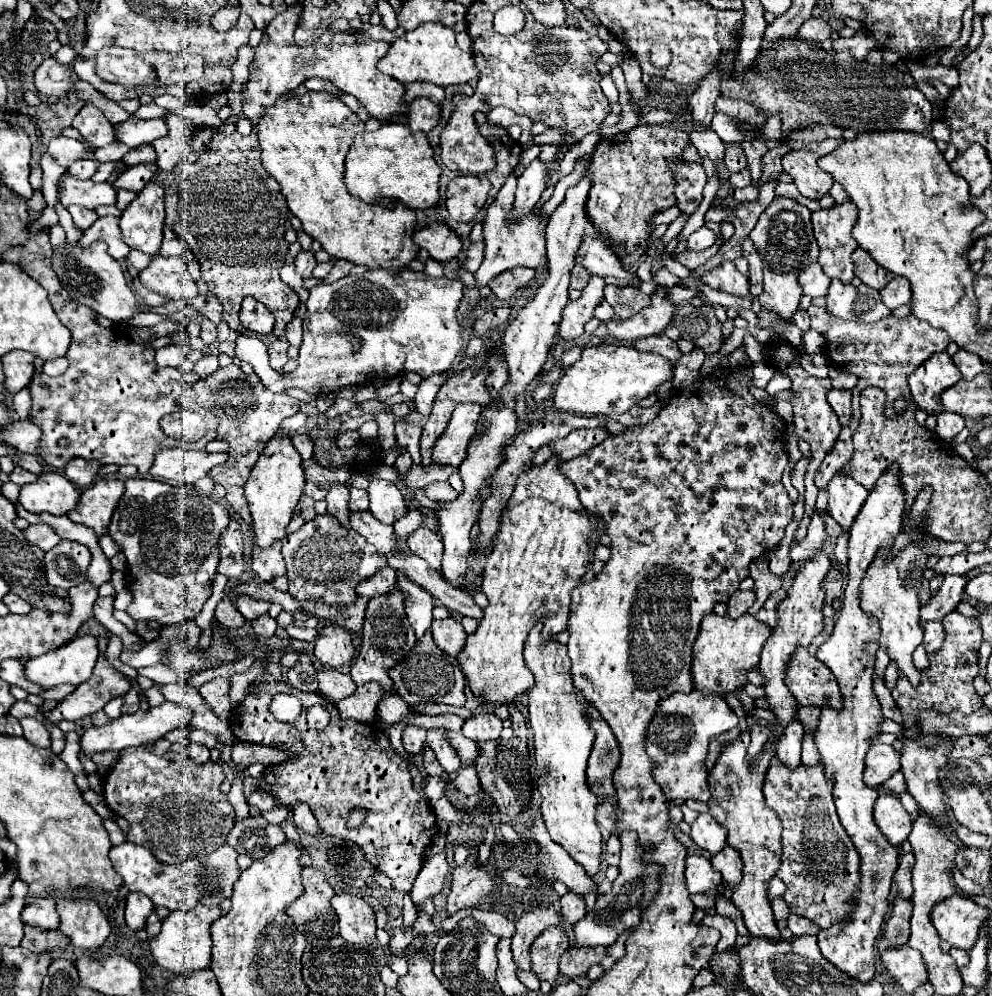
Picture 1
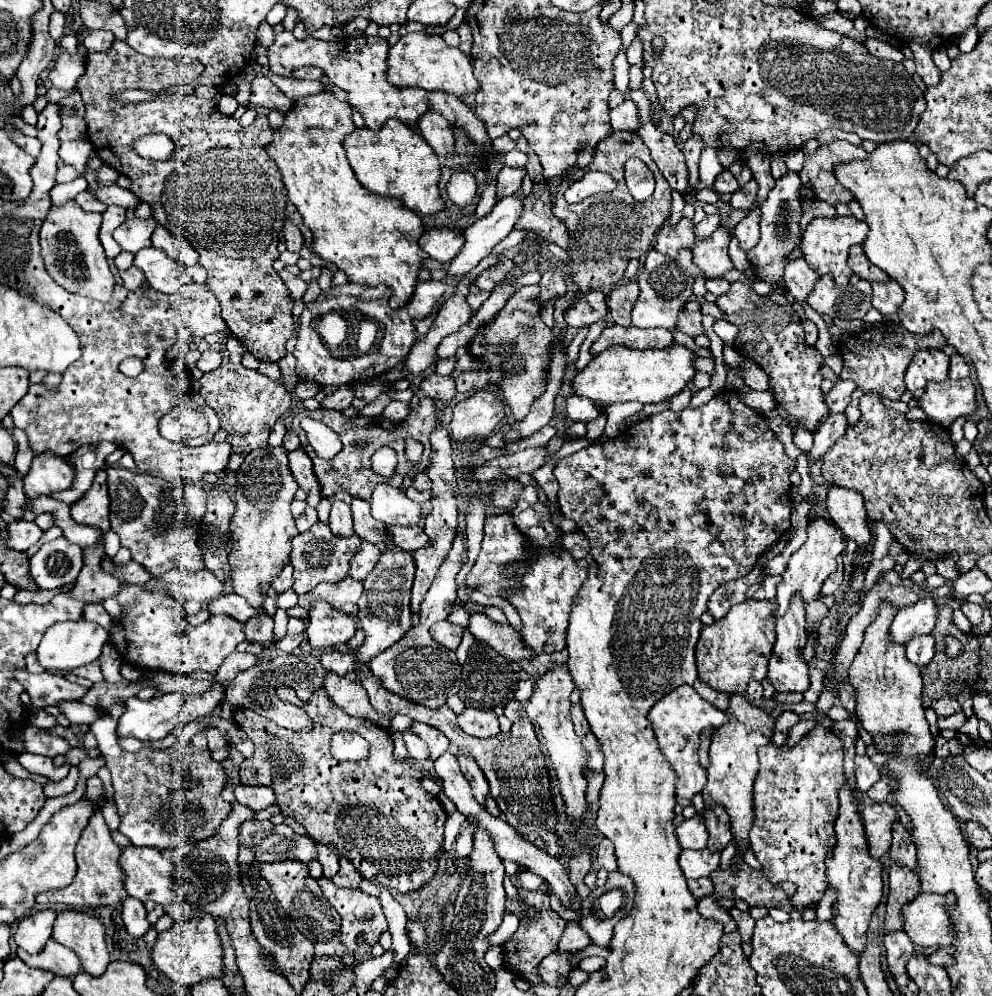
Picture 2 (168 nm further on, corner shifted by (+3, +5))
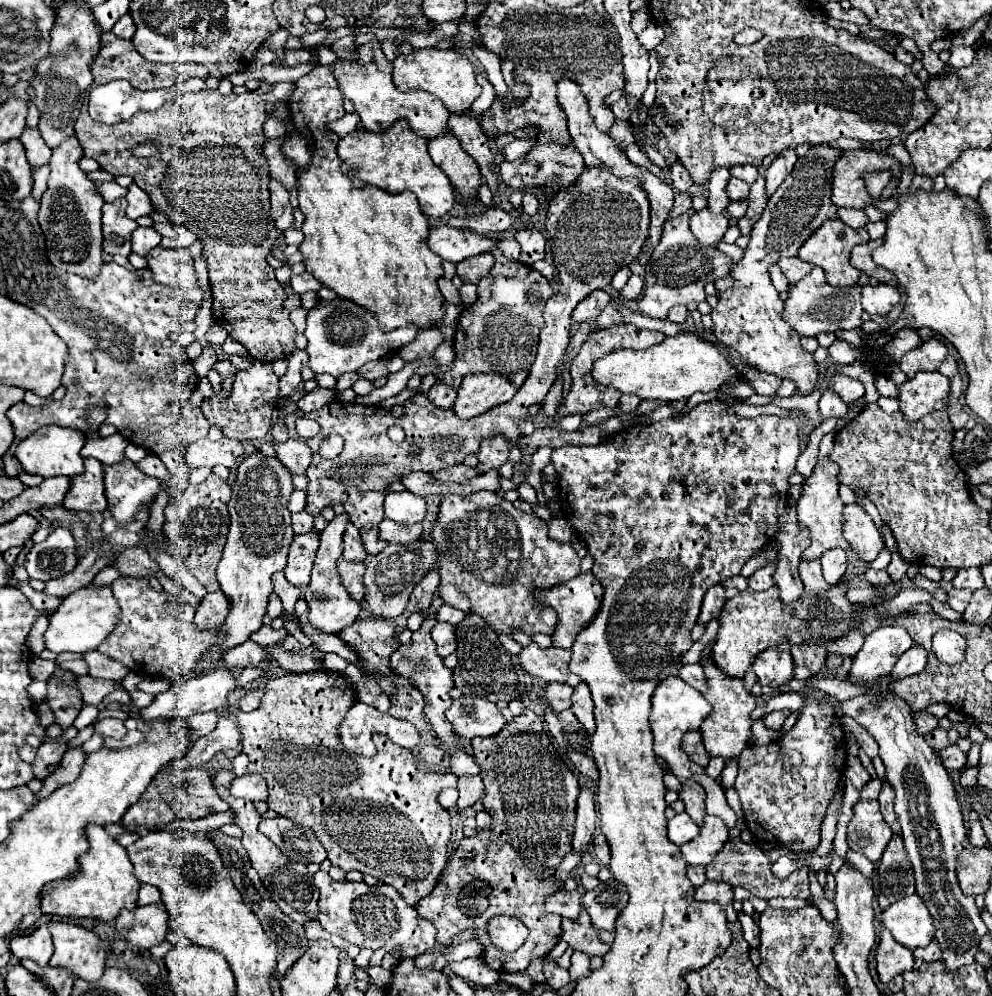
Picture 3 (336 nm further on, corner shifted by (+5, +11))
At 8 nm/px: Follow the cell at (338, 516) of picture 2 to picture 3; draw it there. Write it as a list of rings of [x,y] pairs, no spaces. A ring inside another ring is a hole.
[[[338,514],[338,516],[334,516],[334,520],[330,520],[326,524],[324,532],[320,534],[320,548],[316,552],[312,580],[304,592],[304,598],[310,608],[308,622],[326,634],[340,634],[340,630],[352,626],[360,614],[360,604],[348,596],[348,592],[344,590],[340,576],[336,572],[336,560],[342,556],[342,534],[344,534],[344,528],[348,522],[350,522],[348,514]]]

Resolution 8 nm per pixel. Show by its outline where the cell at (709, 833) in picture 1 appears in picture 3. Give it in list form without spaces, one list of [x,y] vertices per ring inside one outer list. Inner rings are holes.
[[[686,812],[676,814],[672,820],[668,820],[668,838],[676,846],[682,846],[688,840],[694,840],[694,836],[698,834],[700,834],[700,826],[694,824],[694,820]]]

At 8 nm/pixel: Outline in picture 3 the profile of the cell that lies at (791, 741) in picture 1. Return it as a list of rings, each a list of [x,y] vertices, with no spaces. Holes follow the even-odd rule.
[[[778,710],[778,712],[770,712],[770,714],[764,714],[762,716],[762,722],[768,726],[768,728],[772,728],[772,730],[780,730],[782,728],[782,724],[784,724],[784,720],[786,720],[786,710]]]

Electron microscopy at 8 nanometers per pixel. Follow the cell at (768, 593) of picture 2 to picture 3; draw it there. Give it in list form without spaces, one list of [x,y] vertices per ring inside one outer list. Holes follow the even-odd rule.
[[[772,564],[756,570],[756,572],[748,578],[750,590],[764,592],[764,590],[768,590],[768,588],[774,588],[774,586],[776,586],[776,582],[774,582],[774,570],[776,570],[776,568],[772,568]]]

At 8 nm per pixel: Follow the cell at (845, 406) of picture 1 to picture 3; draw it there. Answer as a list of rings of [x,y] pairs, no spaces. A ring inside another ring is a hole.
[[[836,374],[828,382],[828,390],[836,392],[846,404],[848,402],[854,402],[854,400],[858,400],[858,398],[864,396],[864,386],[858,380],[854,380],[850,376],[842,376],[842,374]]]

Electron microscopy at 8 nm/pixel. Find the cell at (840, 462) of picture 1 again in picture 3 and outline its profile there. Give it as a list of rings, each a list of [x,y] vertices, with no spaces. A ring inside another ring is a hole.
[[[824,390],[822,398],[820,398],[820,412],[822,412],[824,420],[828,420],[828,418],[842,418],[842,416],[846,416],[848,406],[840,400],[840,396],[836,396],[830,390]]]

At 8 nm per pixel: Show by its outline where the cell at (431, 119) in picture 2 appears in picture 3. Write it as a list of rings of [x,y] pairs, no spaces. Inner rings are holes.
[[[444,132],[434,140],[428,140],[432,160],[446,172],[452,186],[458,188],[462,204],[472,204],[480,186],[480,172],[474,158],[462,148],[460,140],[452,132]]]

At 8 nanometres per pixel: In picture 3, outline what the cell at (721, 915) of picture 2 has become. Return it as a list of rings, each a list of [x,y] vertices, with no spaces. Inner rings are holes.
[[[708,880],[708,882],[704,882],[700,888],[696,888],[694,898],[696,898],[698,902],[718,902],[718,904],[722,904],[728,922],[736,922],[736,920],[738,920],[738,916],[736,916],[736,912],[734,912],[734,908],[732,908],[734,896],[732,896],[732,886],[730,886],[730,884],[710,882],[710,880]]]

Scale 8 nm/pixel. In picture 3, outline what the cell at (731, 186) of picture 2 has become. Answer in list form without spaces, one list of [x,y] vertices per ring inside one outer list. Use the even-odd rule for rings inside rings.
[[[734,176],[728,180],[728,198],[730,200],[746,200],[748,190],[750,190],[750,186],[744,180],[738,180]]]

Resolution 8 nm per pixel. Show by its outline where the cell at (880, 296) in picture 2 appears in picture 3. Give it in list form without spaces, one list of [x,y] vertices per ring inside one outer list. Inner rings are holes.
[[[866,284],[862,288],[862,308],[868,314],[888,314],[900,300],[898,290],[892,284]]]

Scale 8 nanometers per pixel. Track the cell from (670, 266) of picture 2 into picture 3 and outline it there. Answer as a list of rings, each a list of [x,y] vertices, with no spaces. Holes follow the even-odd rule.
[[[682,214],[664,224],[662,240],[654,248],[652,258],[646,264],[644,292],[638,296],[638,310],[650,318],[666,320],[668,312],[676,304],[690,304],[704,300],[704,286],[718,278],[728,276],[732,260],[716,250],[702,246],[688,228],[688,216]]]

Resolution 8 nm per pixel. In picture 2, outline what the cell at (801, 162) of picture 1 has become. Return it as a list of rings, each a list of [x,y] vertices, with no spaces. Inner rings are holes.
[[[836,140],[834,144],[822,146],[816,154],[806,156],[804,170],[800,172],[802,184],[812,184],[814,192],[820,200],[836,206],[850,204],[854,200],[852,192],[846,190],[834,176],[836,164],[846,164],[852,160],[866,160],[868,152],[860,146],[852,146],[844,140]]]

